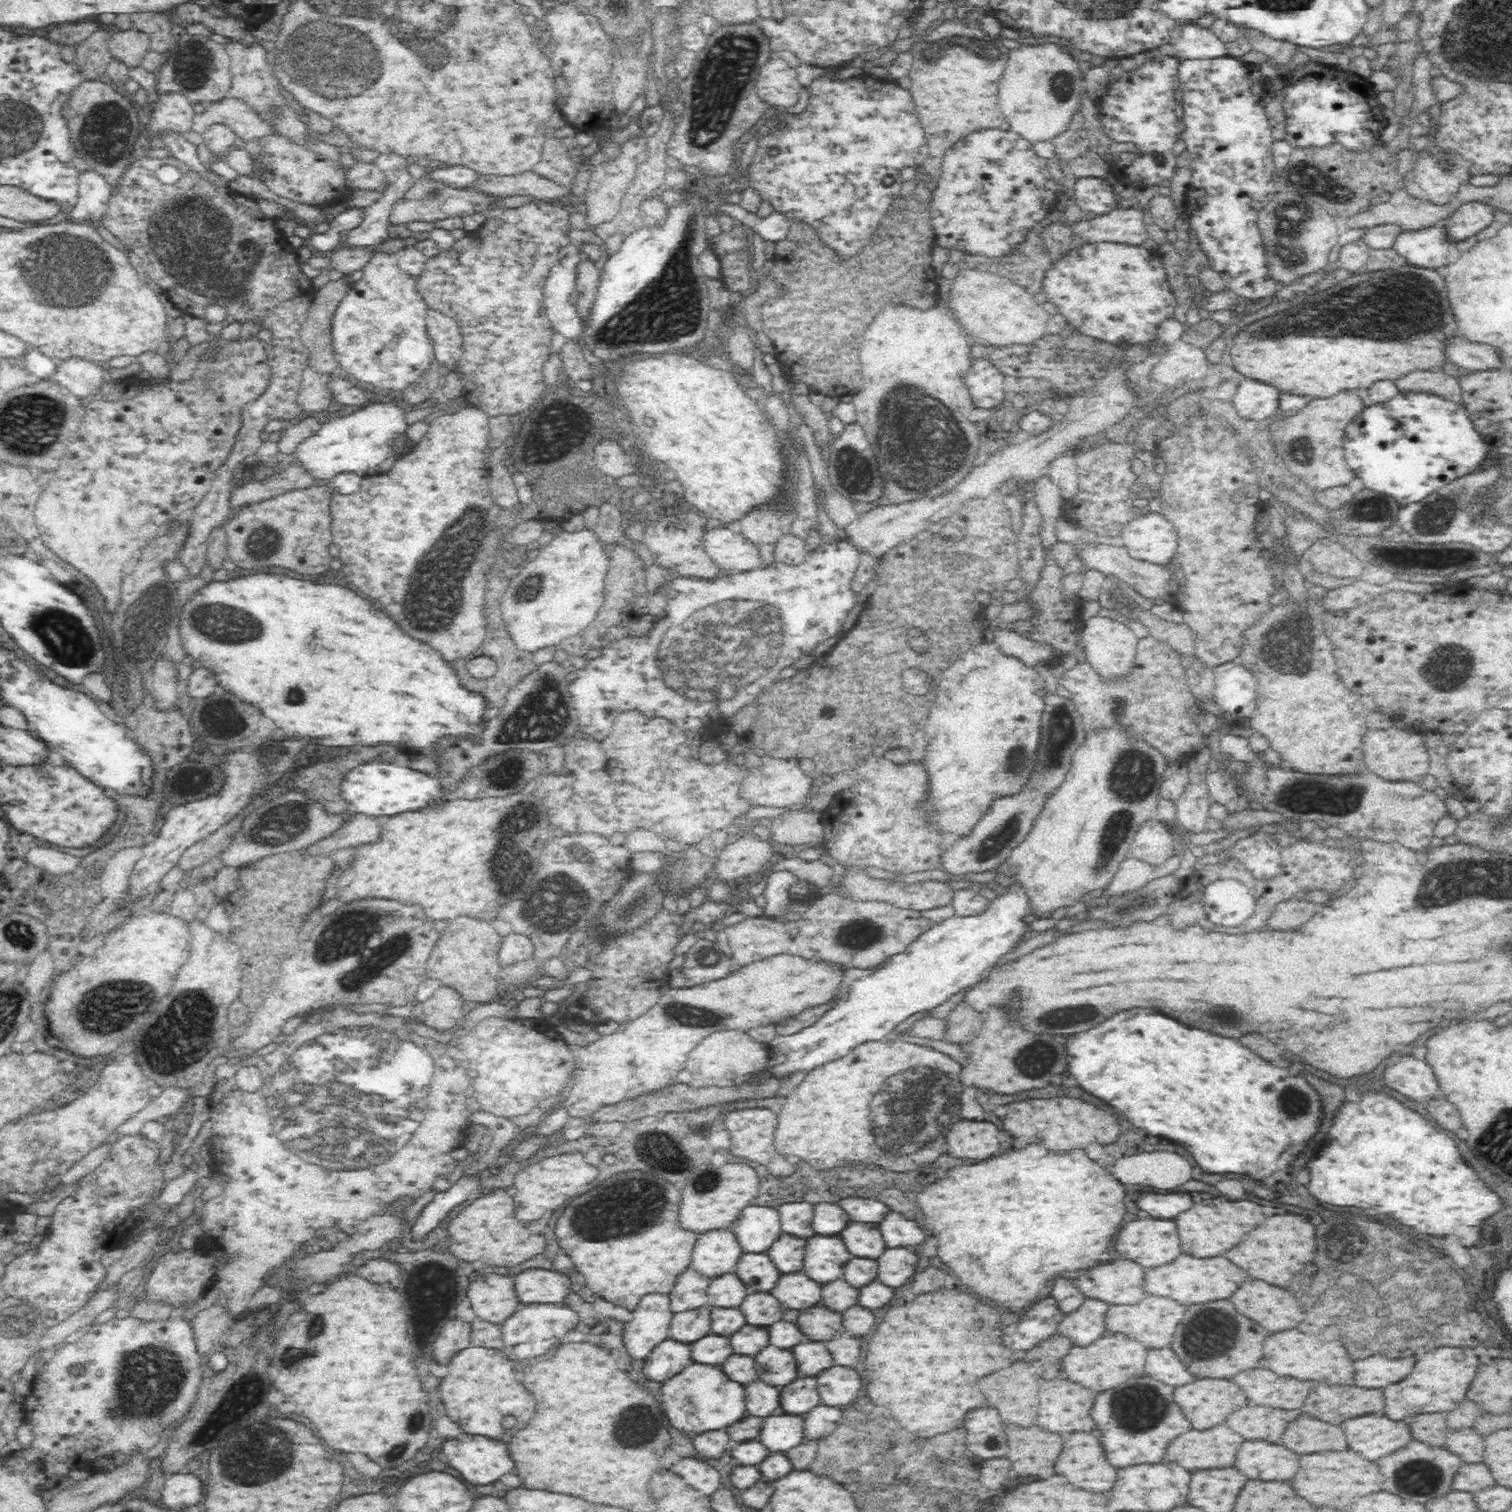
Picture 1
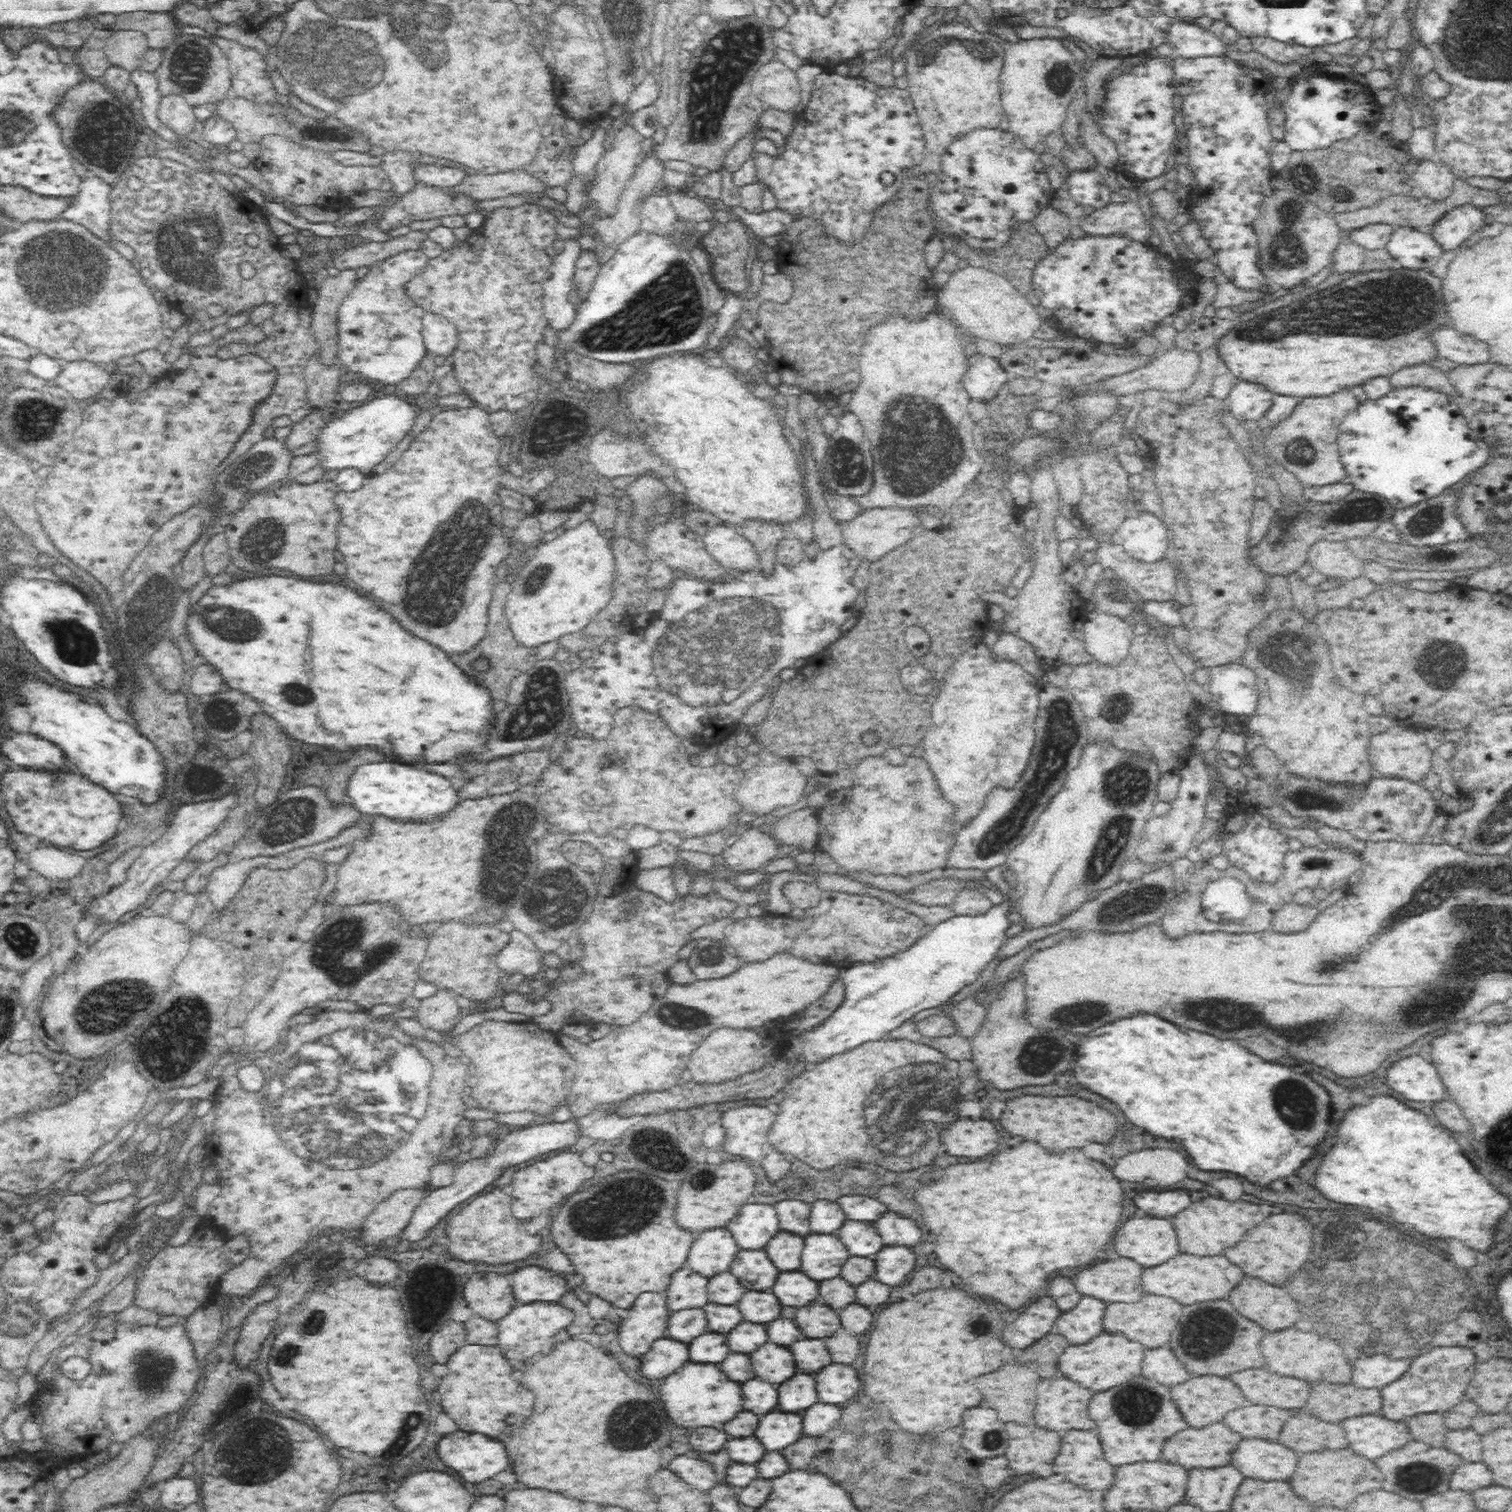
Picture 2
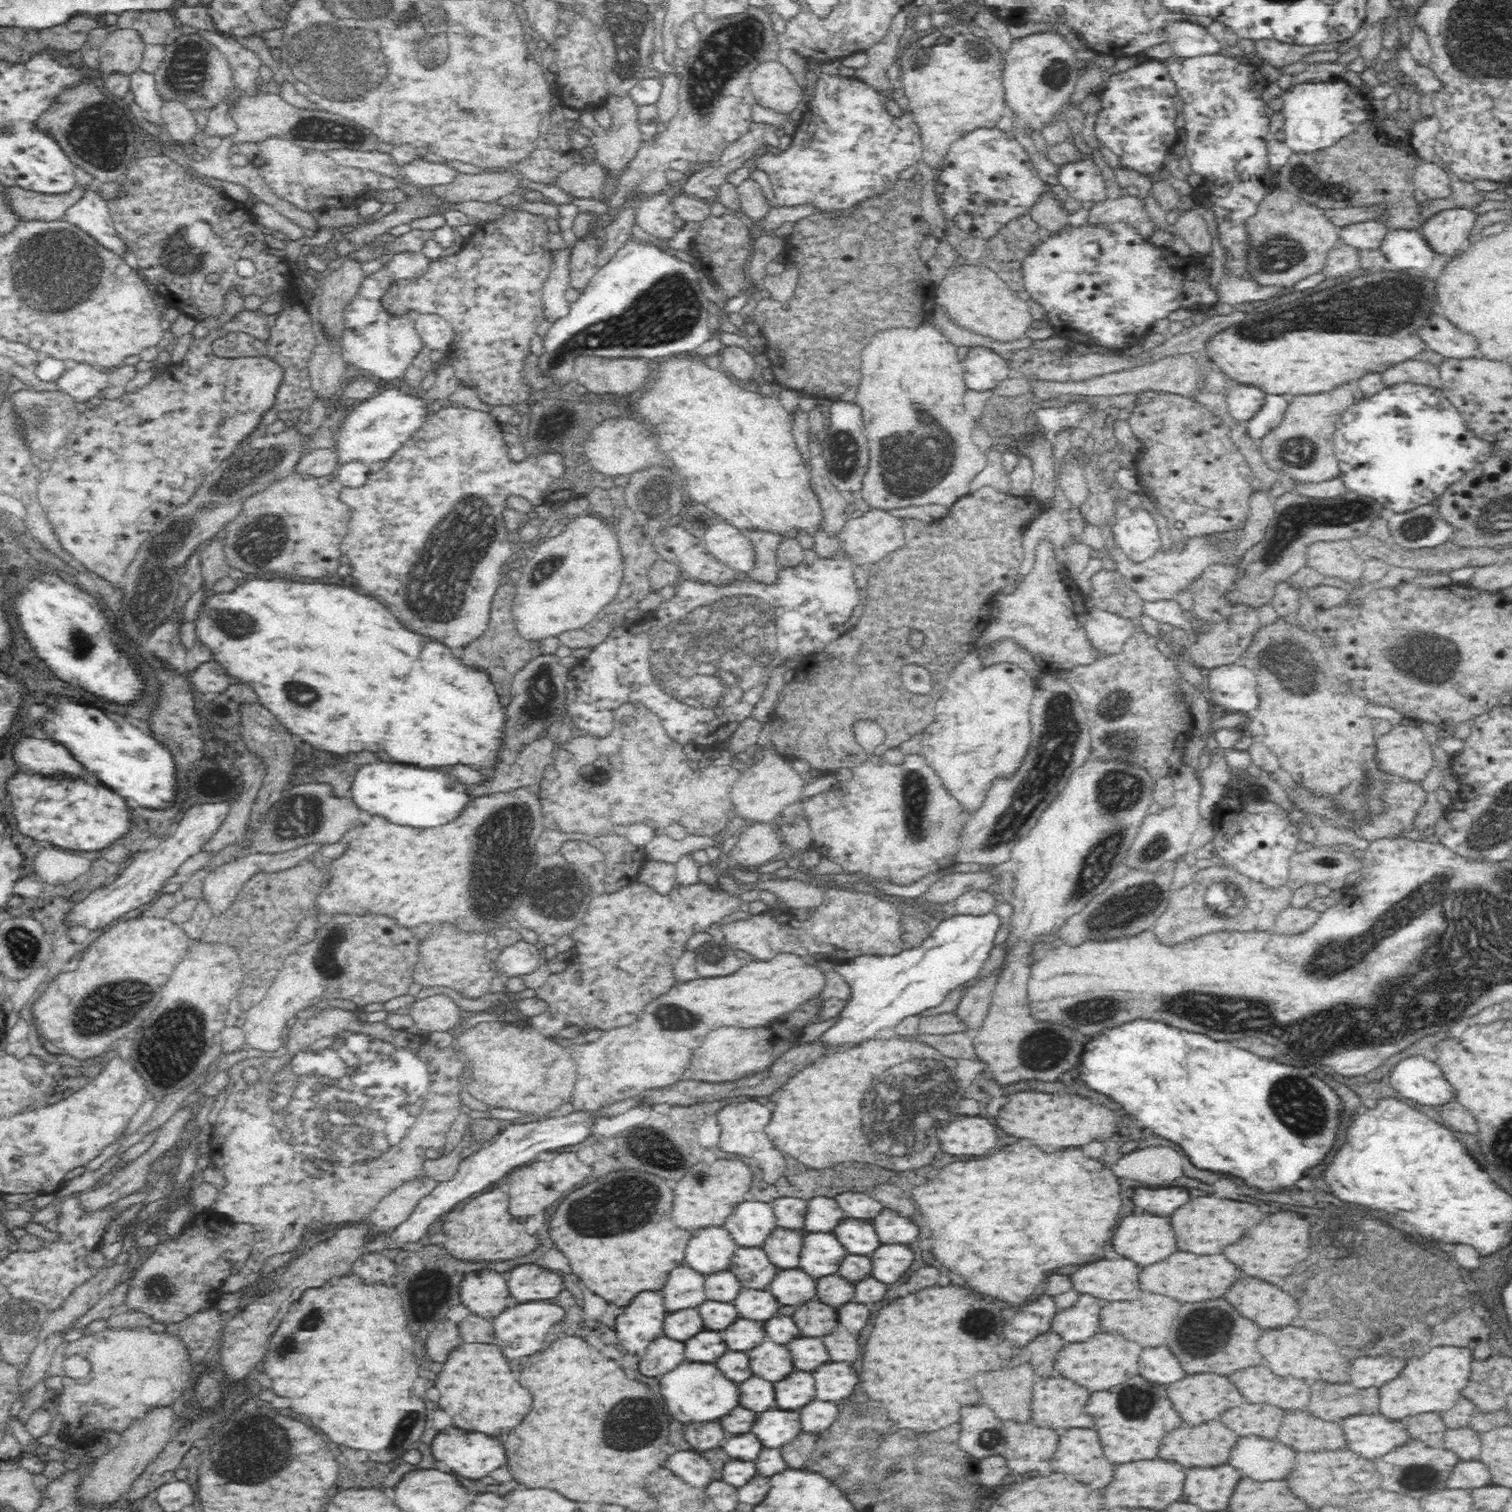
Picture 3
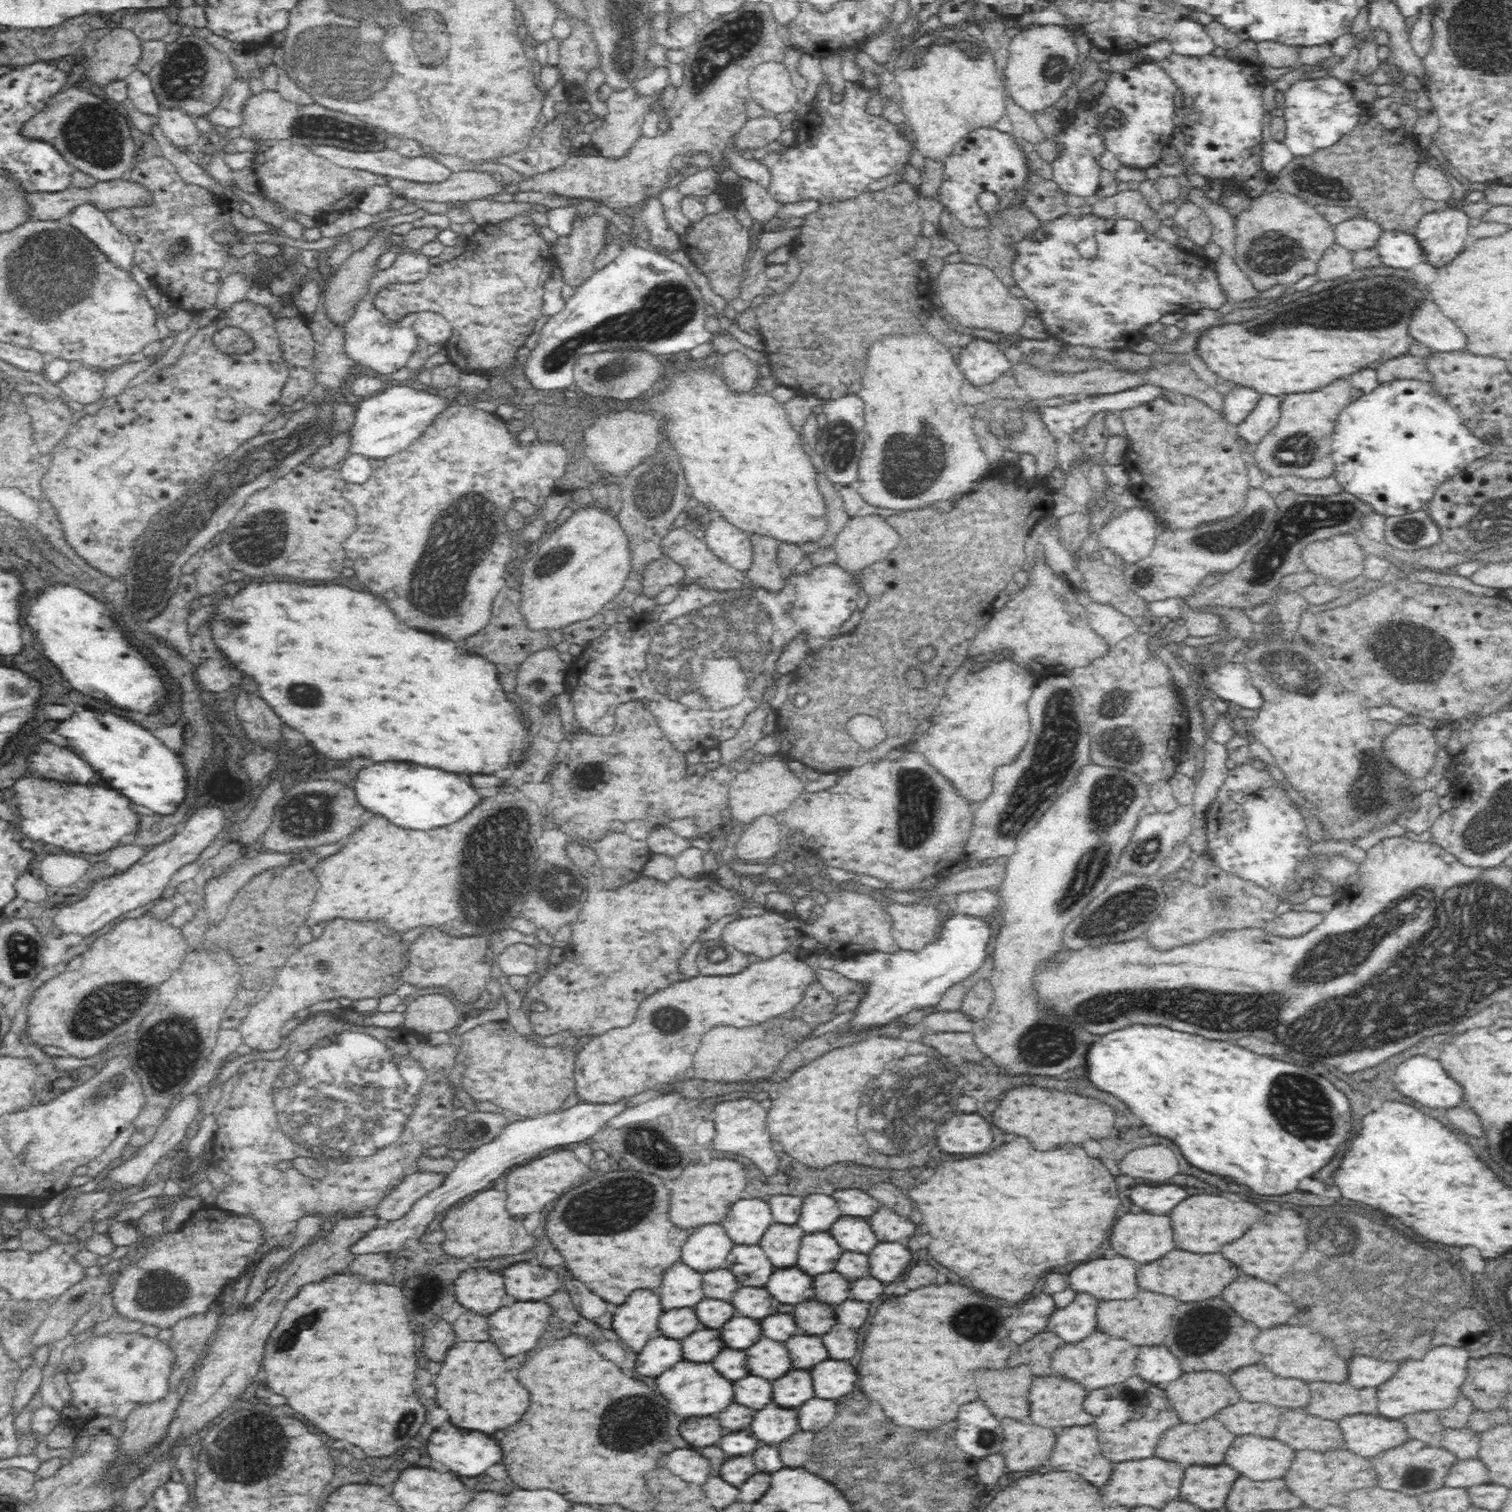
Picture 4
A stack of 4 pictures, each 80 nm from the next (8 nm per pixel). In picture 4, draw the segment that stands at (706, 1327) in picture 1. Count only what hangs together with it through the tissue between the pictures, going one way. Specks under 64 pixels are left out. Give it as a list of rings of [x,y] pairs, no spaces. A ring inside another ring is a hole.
[[[693,1307],[663,1311],[658,1326],[660,1334],[676,1340],[688,1337],[702,1327]]]

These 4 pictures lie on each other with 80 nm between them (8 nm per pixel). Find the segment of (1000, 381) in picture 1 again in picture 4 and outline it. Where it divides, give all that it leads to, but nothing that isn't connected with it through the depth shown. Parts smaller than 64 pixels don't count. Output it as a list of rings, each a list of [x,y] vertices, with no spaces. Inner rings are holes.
[[[973,339],[960,352],[959,367],[972,386],[988,386],[1012,371],[1014,364],[996,344]]]

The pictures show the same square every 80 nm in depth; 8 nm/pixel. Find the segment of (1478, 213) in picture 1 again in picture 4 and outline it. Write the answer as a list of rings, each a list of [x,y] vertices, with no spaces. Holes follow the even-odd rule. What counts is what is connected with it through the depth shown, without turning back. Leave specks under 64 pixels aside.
[[[1448,209],[1426,213],[1418,222],[1415,236],[1422,249],[1426,251],[1428,262],[1438,268],[1447,265],[1453,258],[1456,258],[1465,248],[1472,222],[1464,210]]]

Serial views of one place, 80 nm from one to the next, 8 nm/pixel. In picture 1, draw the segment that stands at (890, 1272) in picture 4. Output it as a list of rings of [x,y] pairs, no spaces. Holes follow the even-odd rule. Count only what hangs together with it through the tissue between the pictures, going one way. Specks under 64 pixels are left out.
[[[888,1248],[880,1258],[878,1280],[892,1288],[906,1284],[916,1274],[918,1256],[906,1248]]]

